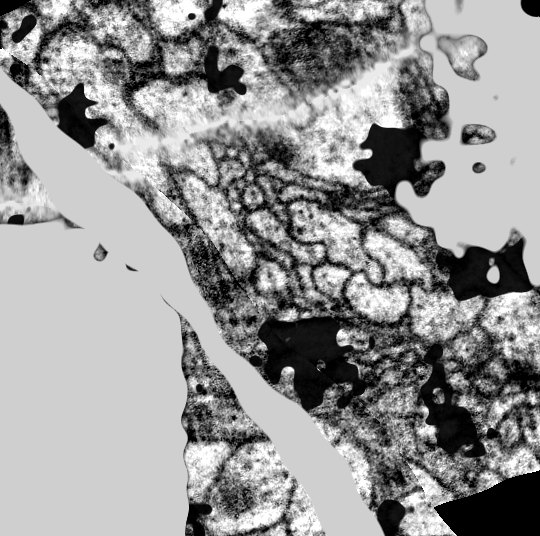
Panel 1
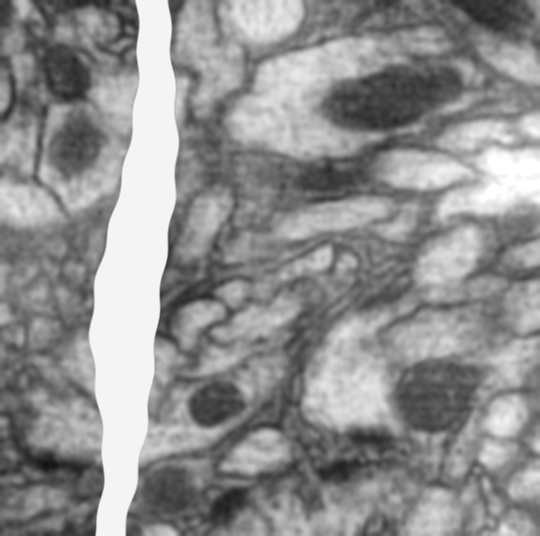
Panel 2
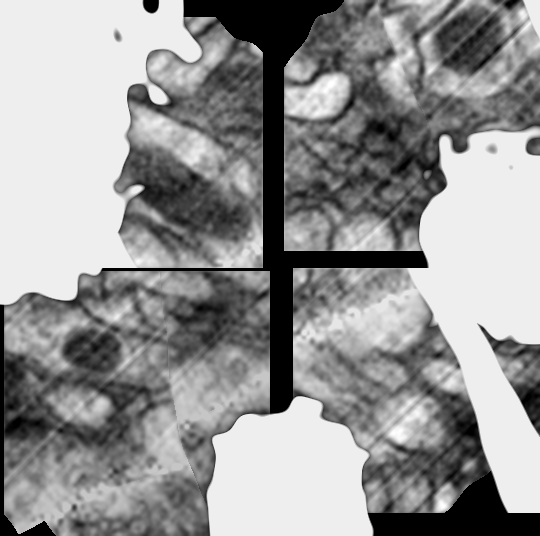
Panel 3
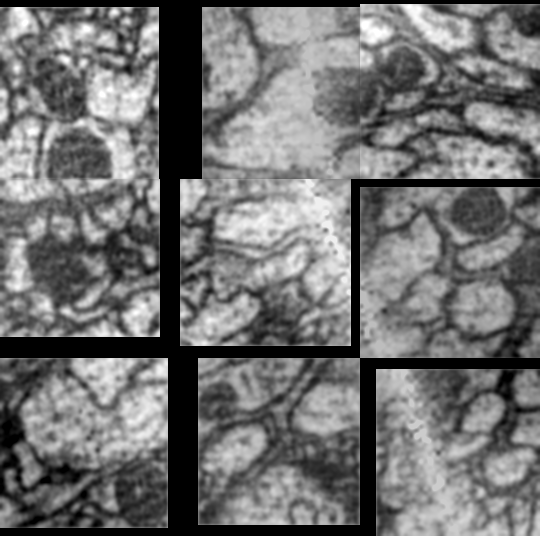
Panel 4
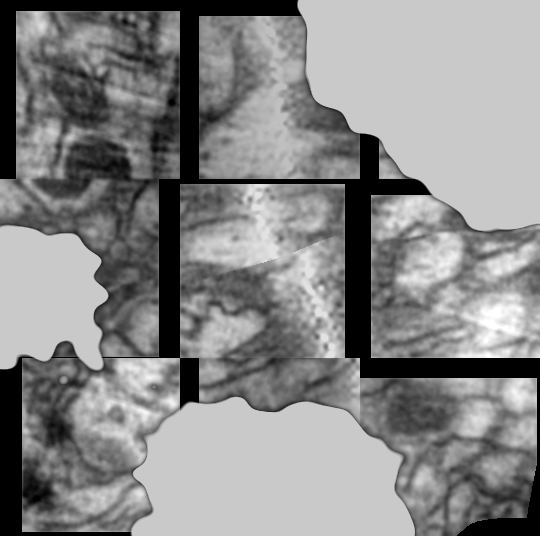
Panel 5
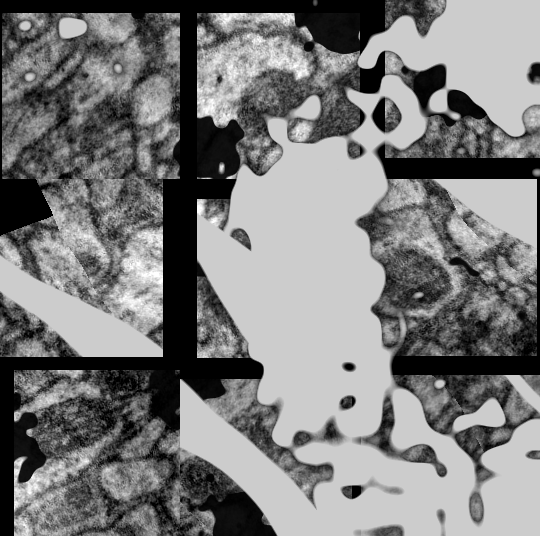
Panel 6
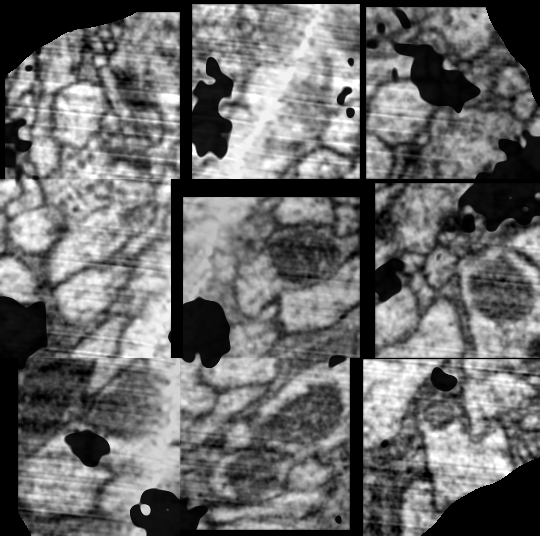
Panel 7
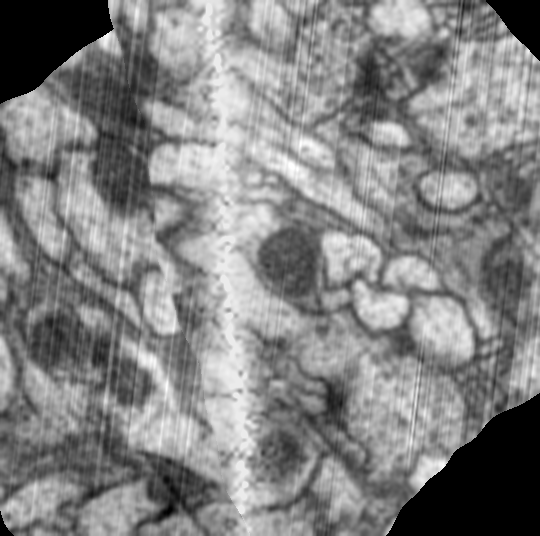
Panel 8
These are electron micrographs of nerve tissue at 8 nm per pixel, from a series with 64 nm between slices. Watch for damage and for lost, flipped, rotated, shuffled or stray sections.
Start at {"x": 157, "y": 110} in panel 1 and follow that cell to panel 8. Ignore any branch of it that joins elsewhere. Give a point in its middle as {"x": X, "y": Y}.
{"x": 193, "y": 170}

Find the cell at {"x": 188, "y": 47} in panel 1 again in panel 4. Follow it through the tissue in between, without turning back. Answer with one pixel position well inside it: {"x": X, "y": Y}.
{"x": 426, "y": 303}

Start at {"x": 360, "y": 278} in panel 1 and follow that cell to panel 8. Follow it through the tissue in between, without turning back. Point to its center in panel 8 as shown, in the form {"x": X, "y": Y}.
{"x": 384, "y": 310}

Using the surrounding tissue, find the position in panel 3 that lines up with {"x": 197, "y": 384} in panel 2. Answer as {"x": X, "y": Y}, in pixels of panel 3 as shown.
{"x": 92, "y": 323}

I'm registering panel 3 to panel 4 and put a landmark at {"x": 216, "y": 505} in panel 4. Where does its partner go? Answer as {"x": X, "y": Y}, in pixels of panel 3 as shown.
{"x": 22, "y": 425}

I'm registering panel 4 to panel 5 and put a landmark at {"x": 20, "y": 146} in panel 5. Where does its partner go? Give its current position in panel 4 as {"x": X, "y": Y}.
{"x": 1, "y": 140}

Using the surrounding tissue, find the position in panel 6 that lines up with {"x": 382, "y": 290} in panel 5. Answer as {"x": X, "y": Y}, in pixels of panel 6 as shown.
{"x": 12, "y": 33}

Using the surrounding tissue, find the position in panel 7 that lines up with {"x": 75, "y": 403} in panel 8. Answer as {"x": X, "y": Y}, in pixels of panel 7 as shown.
{"x": 325, "y": 469}

